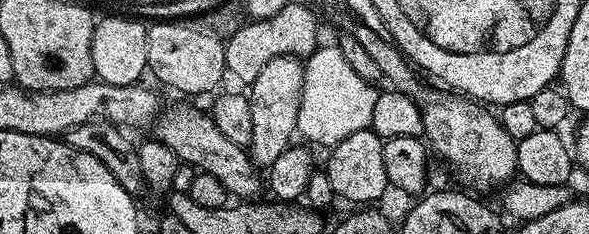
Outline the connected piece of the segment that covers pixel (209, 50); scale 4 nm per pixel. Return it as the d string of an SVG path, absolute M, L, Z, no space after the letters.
M153 21L147 27L147 61L148 70L161 83L166 83L173 91L182 91L185 95L205 95L208 91L216 92L221 78L226 78L225 43L203 33L189 21Z

